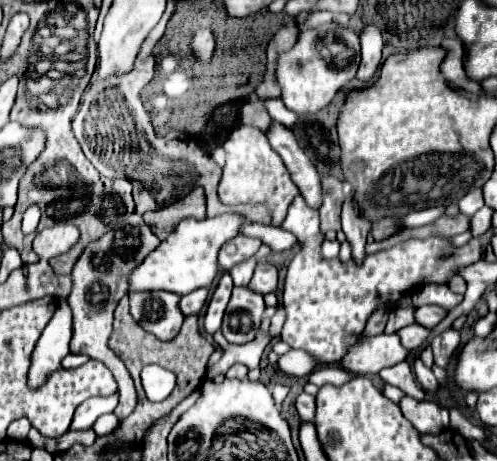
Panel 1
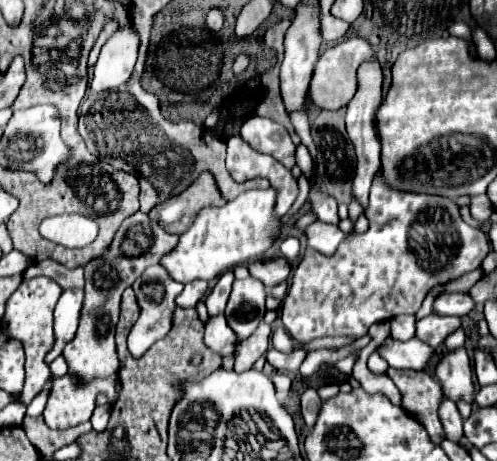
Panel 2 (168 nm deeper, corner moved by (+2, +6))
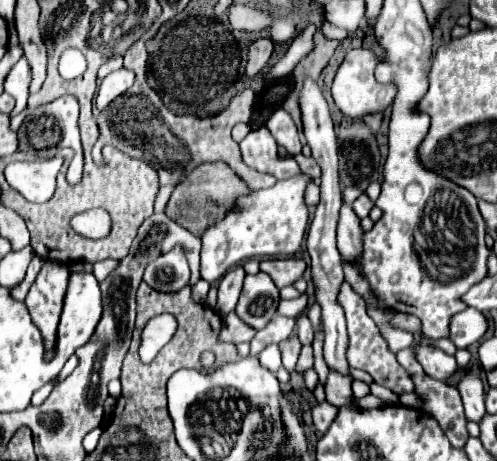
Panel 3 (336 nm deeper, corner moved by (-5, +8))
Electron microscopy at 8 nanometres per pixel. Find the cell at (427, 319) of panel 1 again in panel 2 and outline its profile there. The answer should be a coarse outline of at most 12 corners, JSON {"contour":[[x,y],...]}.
{"contour":[[441,294],[433,312],[467,316],[475,302],[469,294]]}

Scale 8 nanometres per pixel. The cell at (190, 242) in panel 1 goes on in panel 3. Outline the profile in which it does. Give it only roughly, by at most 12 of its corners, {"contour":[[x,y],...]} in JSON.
{"contour":[[302,174],[236,200],[202,236],[200,276],[302,250]]}

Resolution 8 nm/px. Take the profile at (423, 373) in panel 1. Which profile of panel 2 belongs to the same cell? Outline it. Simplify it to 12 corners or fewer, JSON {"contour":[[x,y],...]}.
{"contour":[[441,402],[441,422],[447,438],[459,444],[463,438],[463,418],[457,406]]}

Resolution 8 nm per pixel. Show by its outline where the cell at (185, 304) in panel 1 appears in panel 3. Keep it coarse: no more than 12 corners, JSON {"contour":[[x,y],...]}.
{"contour":[[198,280],[192,286],[192,300],[206,300],[210,284]]}

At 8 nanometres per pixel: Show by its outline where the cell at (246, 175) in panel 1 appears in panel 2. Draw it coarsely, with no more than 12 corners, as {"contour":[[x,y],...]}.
{"contour":[[251,116],[241,136],[293,166],[295,144],[271,118]]}

